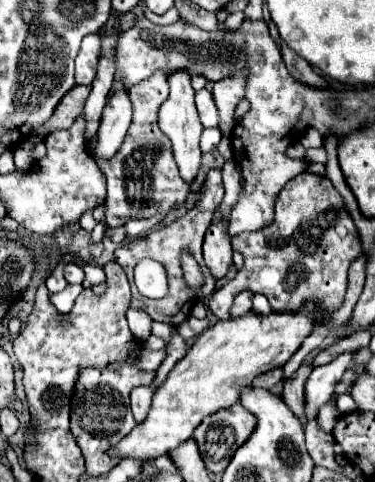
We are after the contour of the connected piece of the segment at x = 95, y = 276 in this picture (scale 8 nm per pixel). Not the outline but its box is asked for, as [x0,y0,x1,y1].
[73,257,105,287]

